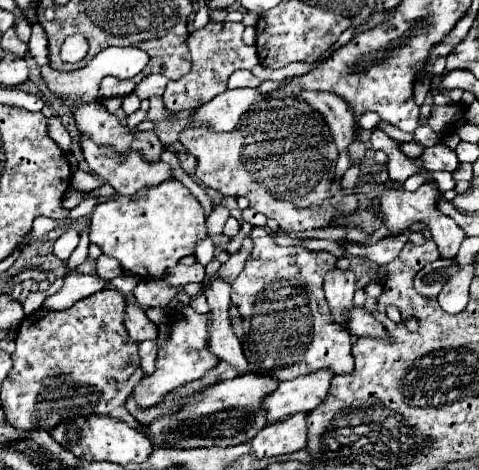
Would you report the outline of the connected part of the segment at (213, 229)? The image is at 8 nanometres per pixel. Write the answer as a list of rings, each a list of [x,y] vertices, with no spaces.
[[[213,206],[211,214],[207,216],[207,228],[209,228],[209,236],[215,236],[215,234],[221,234],[223,232],[223,226],[229,218],[229,210],[225,206]]]

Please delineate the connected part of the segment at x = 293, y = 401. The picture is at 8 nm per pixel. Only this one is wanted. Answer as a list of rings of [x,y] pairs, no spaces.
[[[317,370],[299,376],[291,382],[281,382],[275,394],[271,394],[263,402],[263,410],[267,414],[269,424],[289,414],[315,410],[329,394],[331,378],[333,378],[331,370]]]

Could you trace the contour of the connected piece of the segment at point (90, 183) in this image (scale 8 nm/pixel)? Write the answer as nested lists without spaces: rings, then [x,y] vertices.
[[[75,170],[71,176],[71,184],[77,190],[97,190],[103,186],[103,182],[99,178],[93,178],[93,174],[87,174],[83,170]]]

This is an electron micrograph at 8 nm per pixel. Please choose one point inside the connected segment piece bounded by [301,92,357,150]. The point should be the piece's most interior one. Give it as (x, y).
(342, 123)

